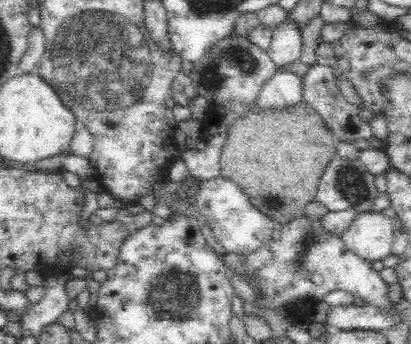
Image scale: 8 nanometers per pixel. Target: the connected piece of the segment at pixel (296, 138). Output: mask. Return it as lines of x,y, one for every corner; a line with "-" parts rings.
304,100
285,107
249,110
229,125
220,156
220,176
238,185
249,201
266,216
278,223
290,222
303,216
306,204
315,200
320,176
336,154
338,139
330,130
322,115

